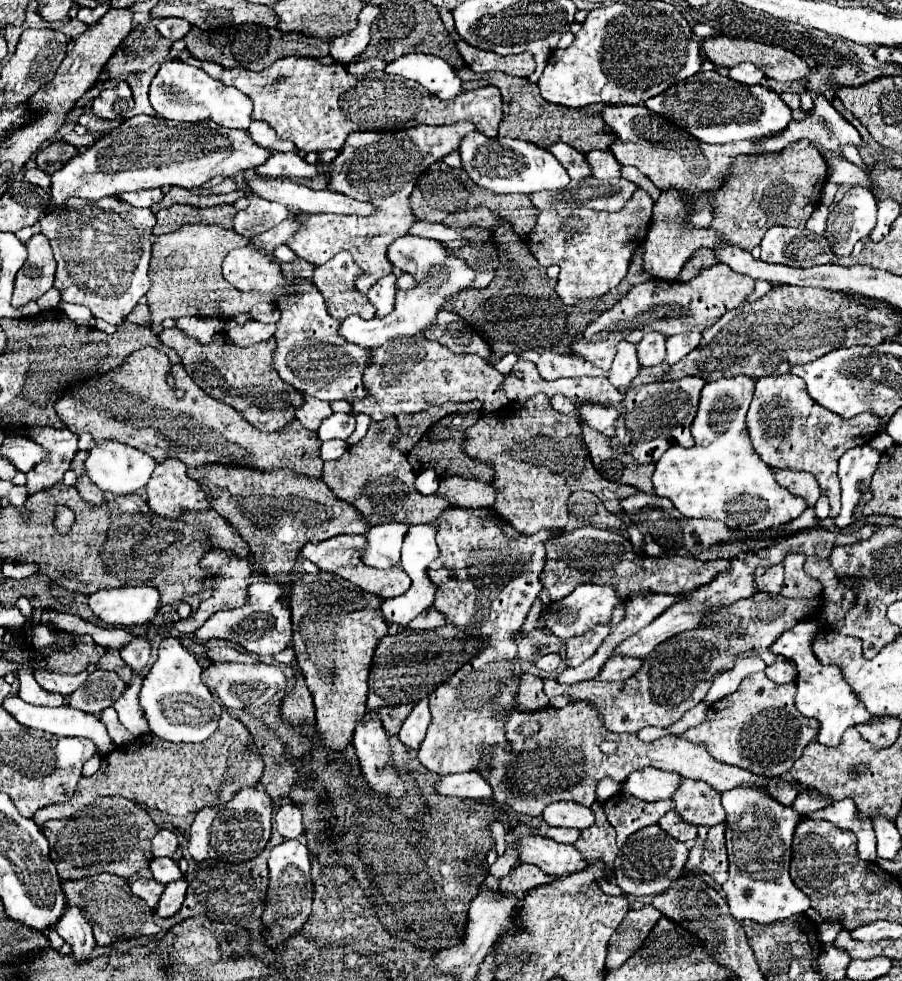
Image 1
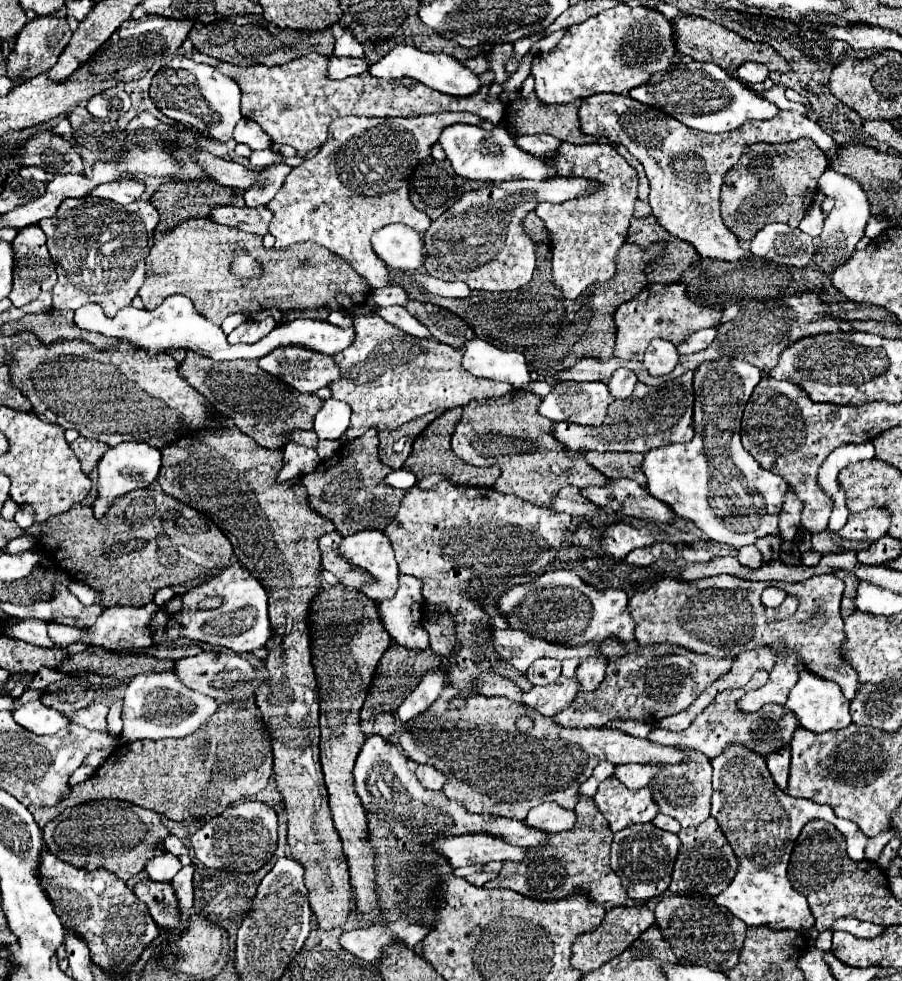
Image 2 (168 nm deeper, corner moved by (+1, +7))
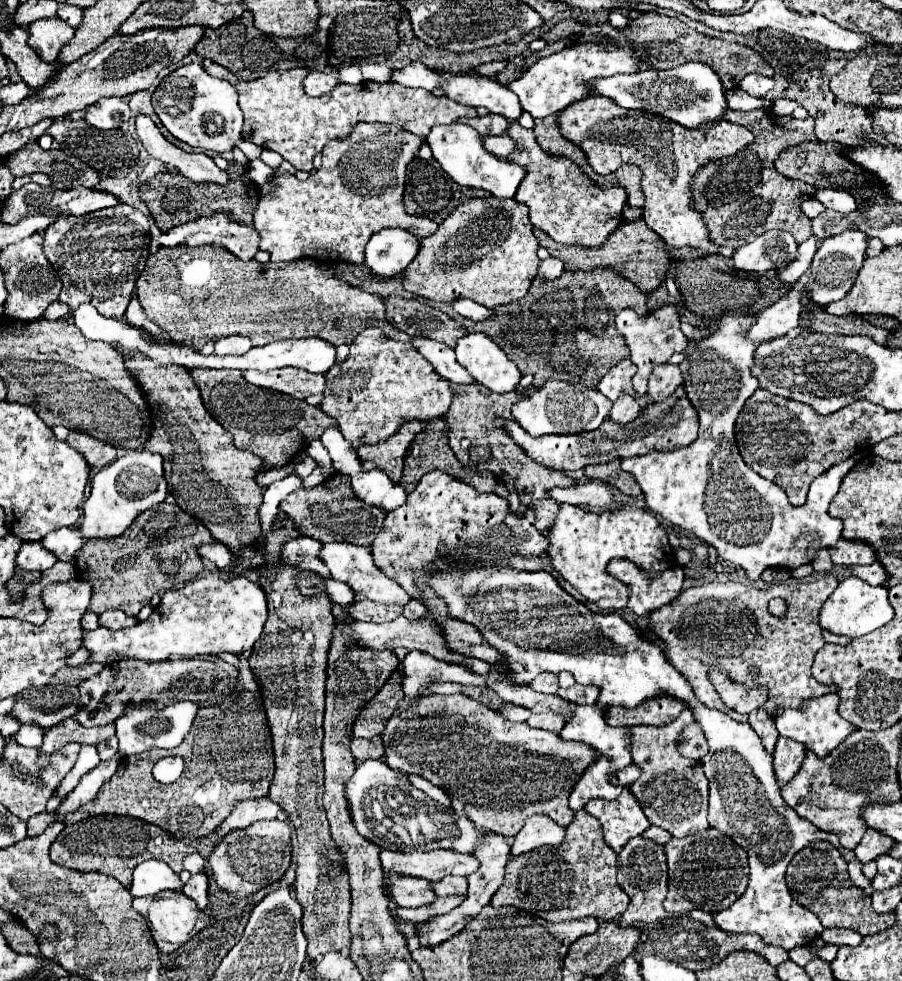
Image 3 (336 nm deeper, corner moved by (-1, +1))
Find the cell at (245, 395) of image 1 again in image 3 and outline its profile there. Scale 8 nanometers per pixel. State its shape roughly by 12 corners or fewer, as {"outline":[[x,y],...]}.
{"outline":[[191,369],[209,415],[267,467],[327,427],[319,407],[249,385]]}

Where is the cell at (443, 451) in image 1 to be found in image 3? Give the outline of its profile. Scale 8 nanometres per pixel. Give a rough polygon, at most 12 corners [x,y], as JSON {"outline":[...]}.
{"outline":[[433,419],[407,449],[407,491],[433,469],[493,491],[497,477],[463,467],[447,443],[447,421]]}

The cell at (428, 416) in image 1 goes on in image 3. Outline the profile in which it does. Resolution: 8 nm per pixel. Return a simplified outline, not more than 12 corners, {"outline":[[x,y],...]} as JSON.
{"outline":[[425,421],[405,423],[391,439],[359,447],[391,481],[403,473],[405,453]]}

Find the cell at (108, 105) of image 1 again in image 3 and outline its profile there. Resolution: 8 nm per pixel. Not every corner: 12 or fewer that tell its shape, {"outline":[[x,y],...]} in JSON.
{"outline":[[121,97],[99,99],[85,109],[97,129],[117,129],[131,117]]}

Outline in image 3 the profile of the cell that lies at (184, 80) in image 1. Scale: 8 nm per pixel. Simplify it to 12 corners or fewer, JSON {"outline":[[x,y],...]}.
{"outline":[[197,61],[163,77],[153,109],[191,147],[241,139],[235,87]]}

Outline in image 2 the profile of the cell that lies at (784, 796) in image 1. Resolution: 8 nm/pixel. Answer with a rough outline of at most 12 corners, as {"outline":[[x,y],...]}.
{"outline":[[791,749],[767,755],[771,777],[779,789],[787,787]]}

